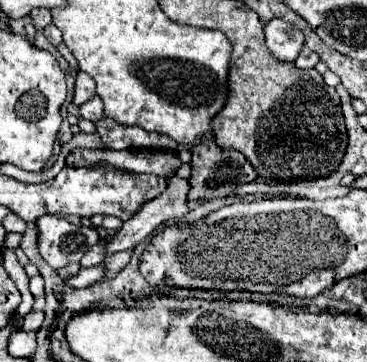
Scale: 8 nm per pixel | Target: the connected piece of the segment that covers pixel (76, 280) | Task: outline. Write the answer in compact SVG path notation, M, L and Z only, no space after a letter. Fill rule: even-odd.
M96 265L96 267L90 267L90 269L80 269L80 273L72 279L68 279L66 285L70 285L70 287L88 287L88 285L98 283L104 277L106 277L106 267Z

